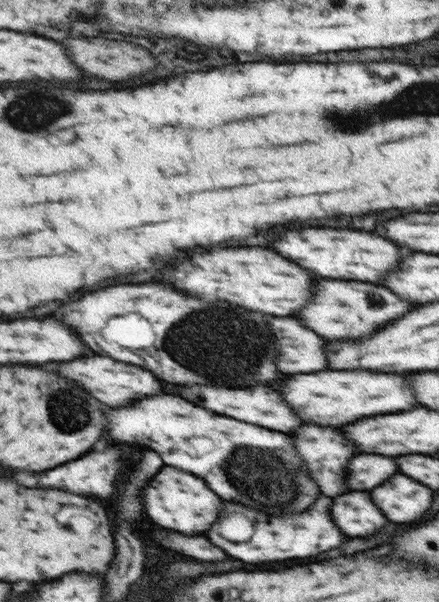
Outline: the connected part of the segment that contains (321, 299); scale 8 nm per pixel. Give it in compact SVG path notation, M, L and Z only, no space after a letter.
M326 281L320 283L320 291L316 291L316 299L296 315L296 319L304 319L312 331L320 331L324 339L328 341L352 341L352 339L366 339L374 335L378 329L382 329L386 323L394 321L396 317L400 319L408 311L416 309L416 303L404 301L396 297L392 291L380 285L370 285L370 283L360 283L360 281Z

